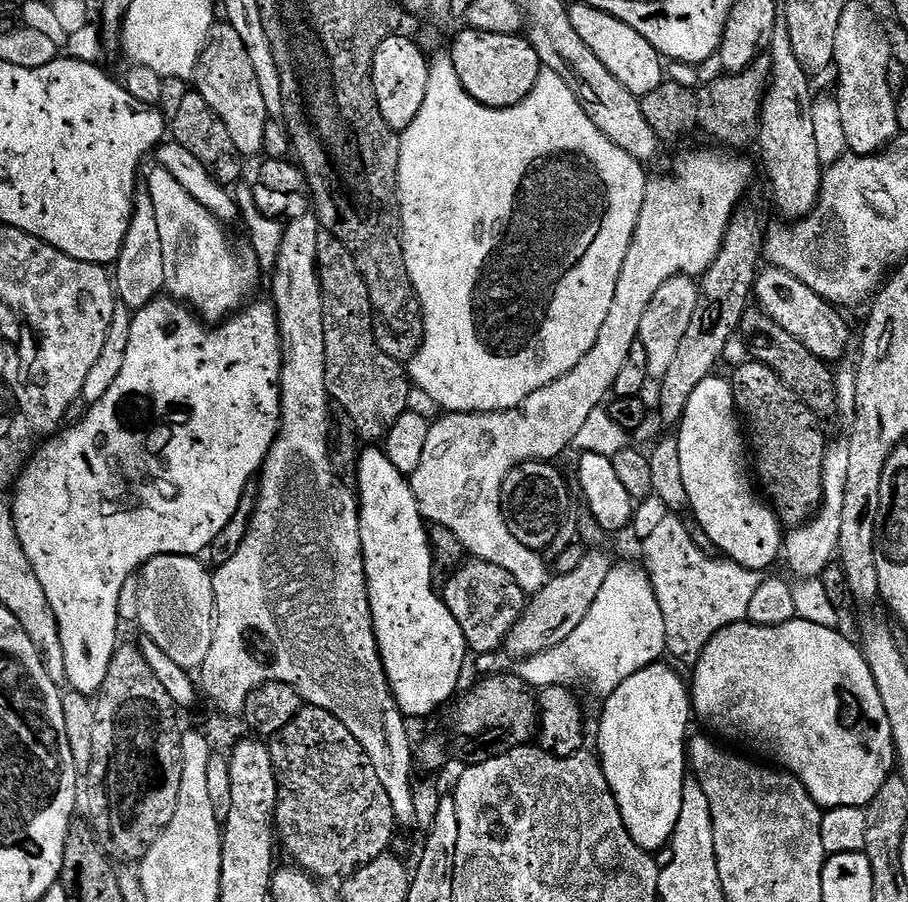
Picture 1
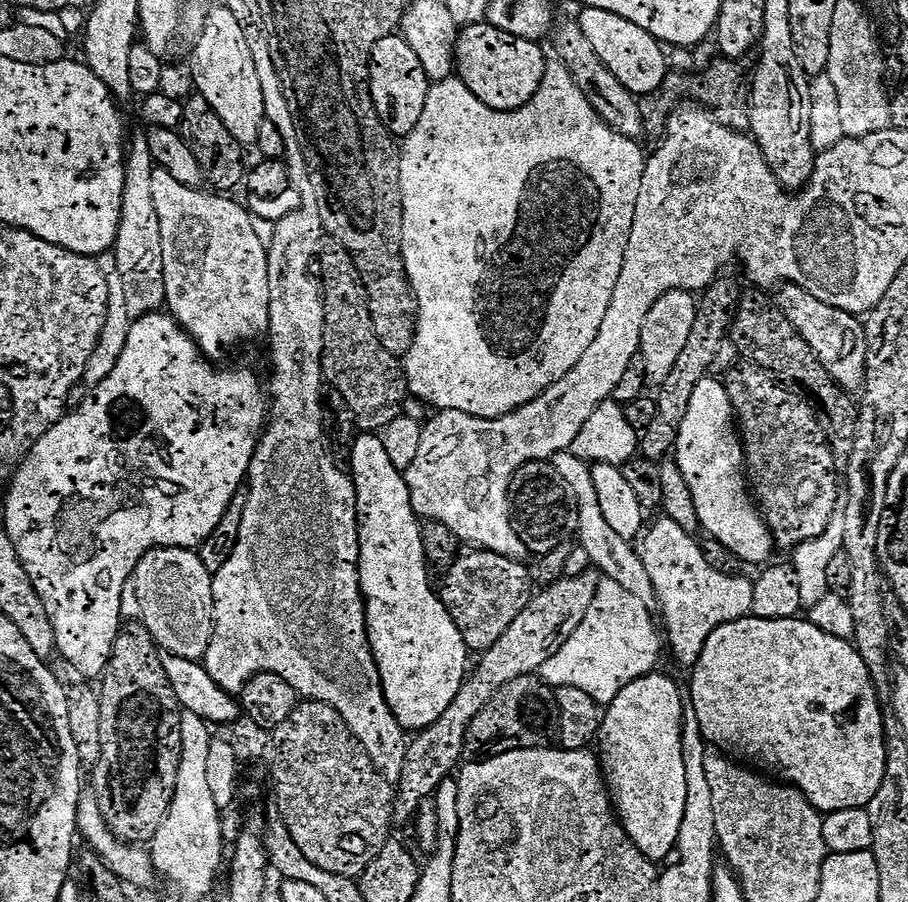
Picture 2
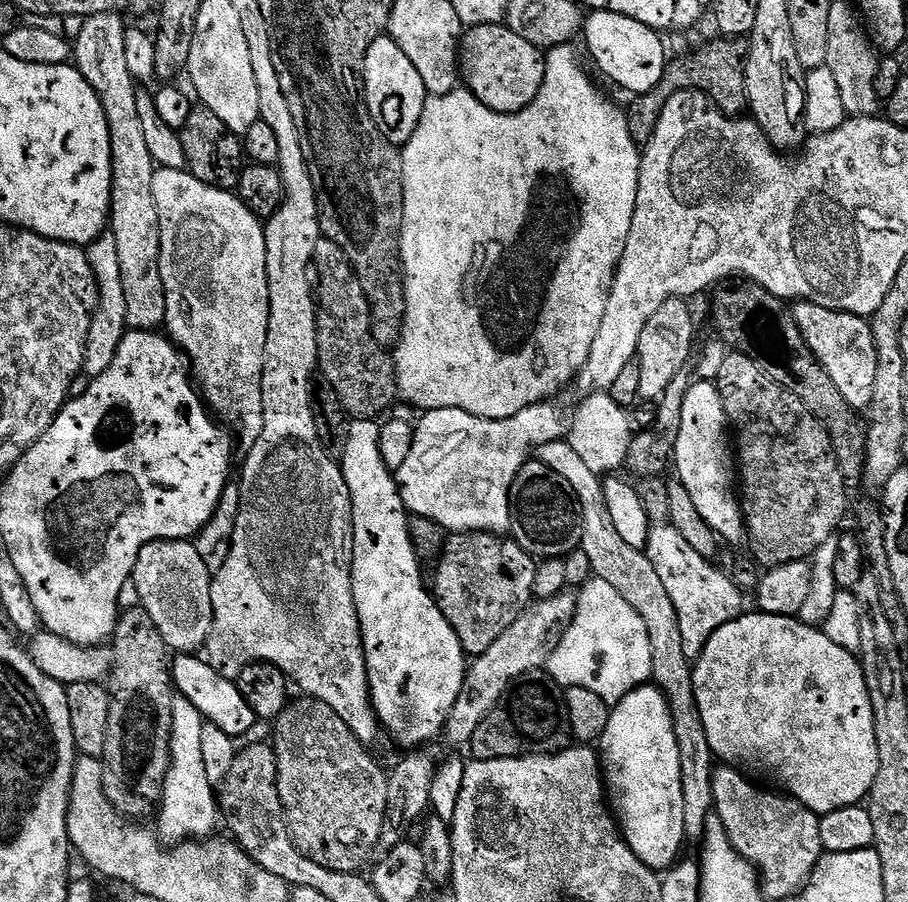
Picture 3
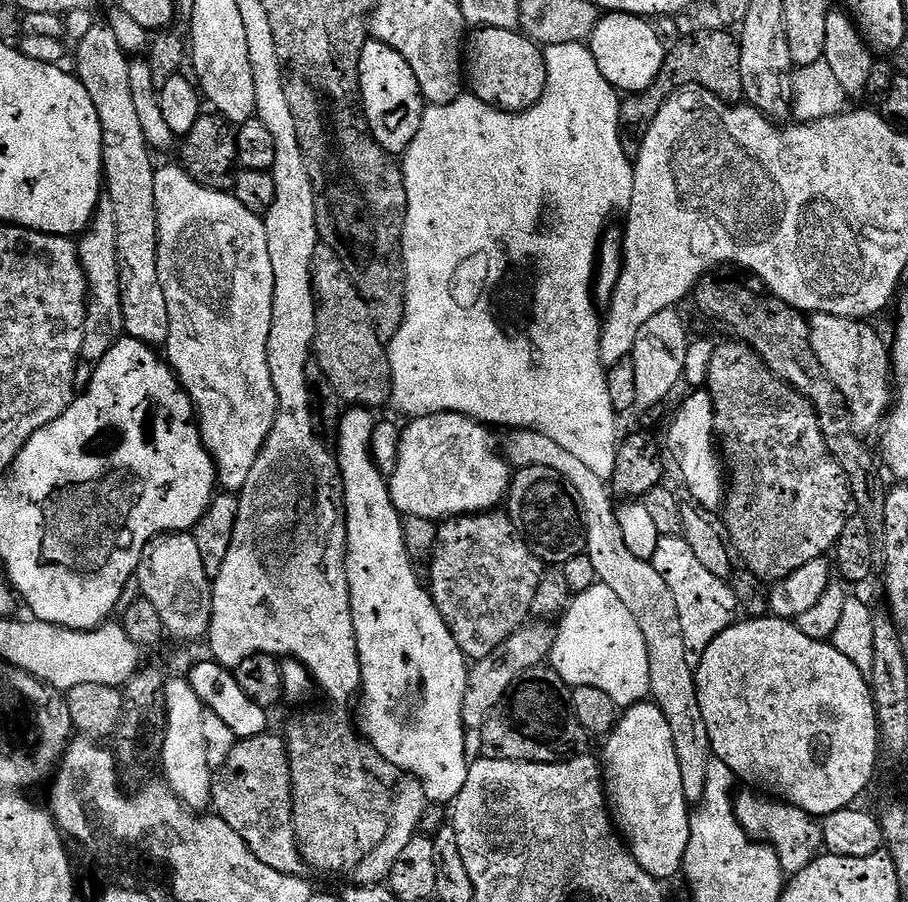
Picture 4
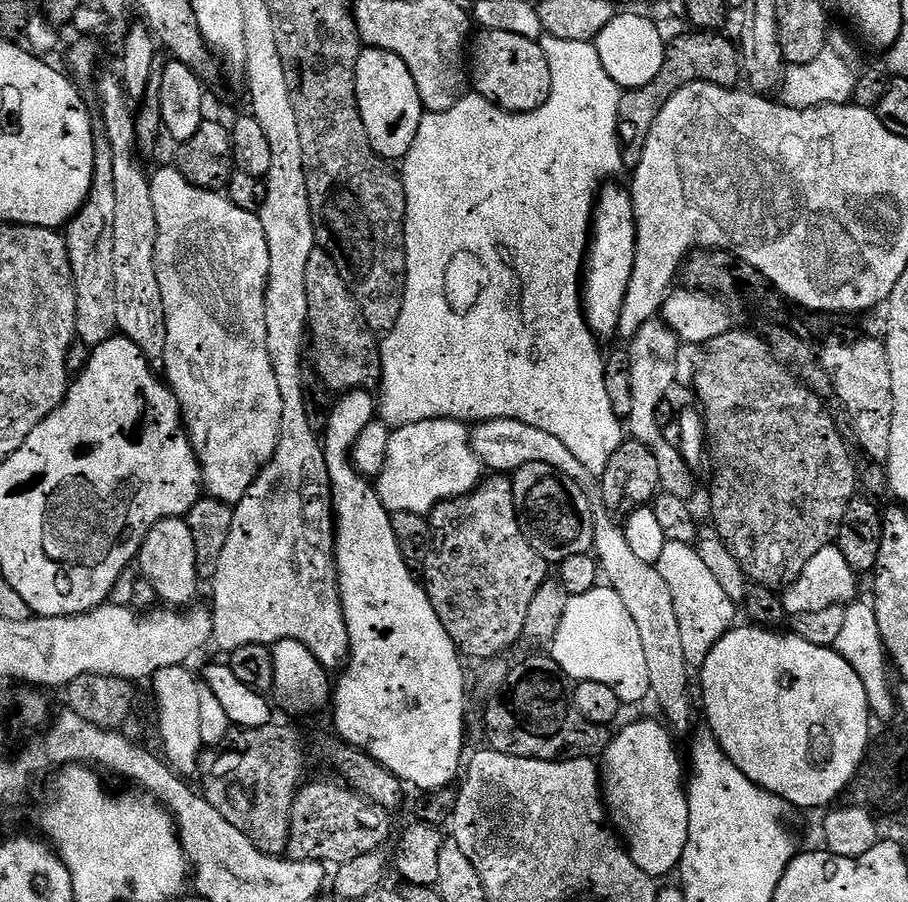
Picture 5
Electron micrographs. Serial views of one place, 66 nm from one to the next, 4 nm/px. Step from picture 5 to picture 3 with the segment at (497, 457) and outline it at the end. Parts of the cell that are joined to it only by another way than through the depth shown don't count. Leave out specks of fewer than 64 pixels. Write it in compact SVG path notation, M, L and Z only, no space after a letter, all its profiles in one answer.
M567 439L546 442L546 446L538 449L540 463L550 466L570 486L574 486L574 494L580 503L580 517L584 523L582 534L582 550L586 558L590 558L590 566L595 579L610 582L634 610L638 610L642 622L646 622L646 632L650 634L650 662L652 663L651 683L659 688L660 692L668 699L670 714L674 722L674 738L678 738L678 762L682 762L682 818L684 819L684 834L689 841L699 841L704 834L709 816L713 815L712 803L712 773L714 771L714 757L710 750L710 742L706 742L706 726L702 726L702 714L698 714L698 702L694 702L694 678L692 677L693 661L686 658L686 649L682 647L682 629L678 626L678 610L674 610L674 602L670 602L670 594L666 594L666 585L662 578L658 578L658 570L654 570L654 562L650 562L647 551L626 546L626 541L618 534L614 521L610 518L610 510L606 506L604 493L604 480L601 473L590 470L586 462L582 462L578 450L572 447Z

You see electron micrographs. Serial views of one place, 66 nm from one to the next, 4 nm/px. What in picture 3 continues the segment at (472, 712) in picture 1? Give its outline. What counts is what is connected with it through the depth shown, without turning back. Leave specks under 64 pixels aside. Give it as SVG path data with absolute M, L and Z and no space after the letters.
M547 671L528 672L508 690L500 705L486 717L470 745L472 760L501 760L515 756L559 756L573 747L570 714L562 702L562 689Z

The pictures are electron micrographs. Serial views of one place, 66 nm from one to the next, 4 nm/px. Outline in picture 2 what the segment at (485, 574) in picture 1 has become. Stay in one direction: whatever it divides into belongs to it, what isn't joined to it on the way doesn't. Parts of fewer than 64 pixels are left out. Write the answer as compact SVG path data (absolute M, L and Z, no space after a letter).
M473 547L471 550L461 551L454 566L443 573L444 585L439 585L438 595L450 618L454 618L454 626L458 626L458 634L462 634L462 642L469 653L487 652L490 646L494 646L494 642L498 642L498 638L502 638L502 634L506 634L506 630L510 630L510 622L514 622L514 618L518 618L518 614L526 610L534 595L534 576L526 565L524 560L511 560L502 554L487 552L485 548Z

